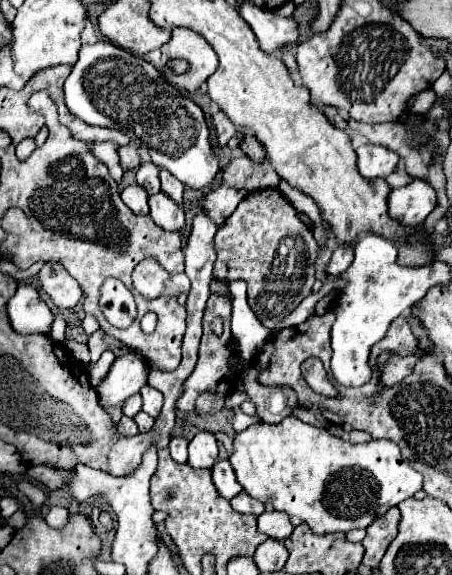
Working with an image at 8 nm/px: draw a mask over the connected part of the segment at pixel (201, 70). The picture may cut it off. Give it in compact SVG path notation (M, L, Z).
M172 29L172 39L162 45L162 75L172 83L194 93L216 69L216 51L192 29Z

